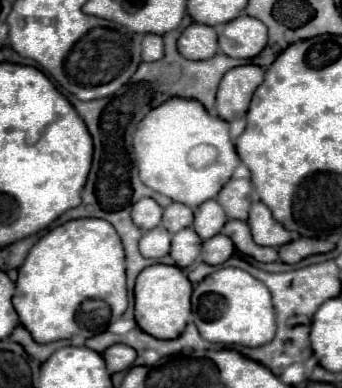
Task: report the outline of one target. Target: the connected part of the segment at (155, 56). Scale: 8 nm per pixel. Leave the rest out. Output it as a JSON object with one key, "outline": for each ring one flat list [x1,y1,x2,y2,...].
{"outline":[[143,36,143,62,155,62,163,58,163,38,161,36]]}

